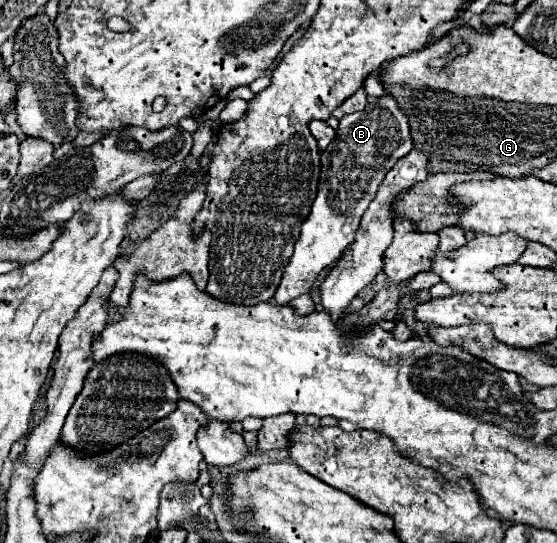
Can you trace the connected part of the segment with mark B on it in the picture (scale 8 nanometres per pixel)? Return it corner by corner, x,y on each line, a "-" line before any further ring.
384,94
374,104
368,104
362,112
348,114
340,120
336,128
336,138
322,152
322,174
318,184
318,196
312,204
310,216
306,218
300,238
294,246
294,254
284,268
282,282
272,298
274,304
288,304
290,300
308,294
314,286
318,274
334,264
348,244
352,244
354,234
360,226
360,218
368,208
368,202
376,196
384,174
396,164
398,158
414,148
408,120
398,108
392,96

